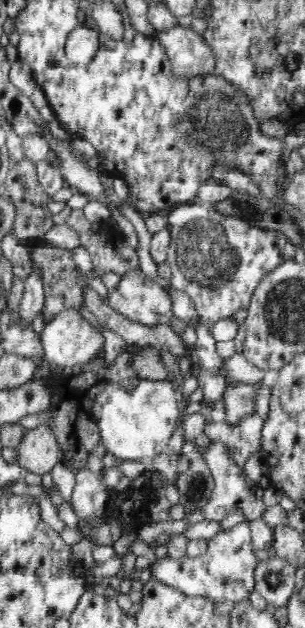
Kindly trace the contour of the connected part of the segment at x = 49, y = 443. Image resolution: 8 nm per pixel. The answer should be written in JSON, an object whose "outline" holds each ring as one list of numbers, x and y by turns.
{"outline":[[39,424,36,428,27,430,19,443,18,465,30,473,50,473,62,458,56,436,52,434,52,428,46,425]]}

